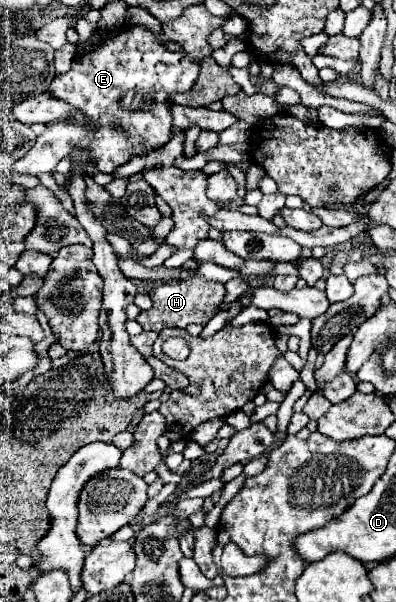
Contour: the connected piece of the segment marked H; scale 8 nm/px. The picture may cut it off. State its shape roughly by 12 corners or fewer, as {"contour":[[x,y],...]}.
{"contour":[[202,275],[158,281],[144,331],[204,325],[226,295]]}

